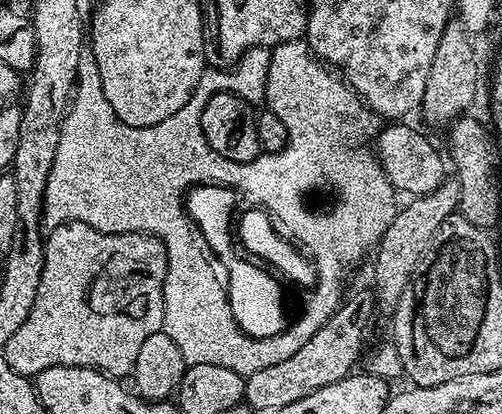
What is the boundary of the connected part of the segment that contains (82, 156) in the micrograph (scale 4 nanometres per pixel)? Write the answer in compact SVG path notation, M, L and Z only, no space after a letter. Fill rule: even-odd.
M295 39L289 43L279 43L271 48L269 55L272 56L268 59L268 76L264 83L259 83L255 73L248 67L236 67L233 71L206 69L190 101L186 101L186 105L178 109L174 117L166 117L166 121L158 121L158 125L131 127L119 119L114 109L110 109L106 93L102 93L98 61L94 61L91 46L85 45L82 57L78 57L76 90L64 113L58 137L58 153L54 153L54 165L50 165L50 181L46 183L44 194L45 224L86 222L101 228L106 234L144 232L160 239L168 258L163 330L170 341L178 345L178 353L182 353L185 364L222 365L245 377L258 373L258 369L278 365L278 361L286 361L286 357L298 353L298 349L302 349L302 345L306 345L306 341L310 341L310 337L314 337L326 325L345 298L344 279L340 275L346 274L355 263L362 262L364 254L367 251L369 254L375 248L398 210L398 192L370 146L382 127L376 112L360 100L356 90L344 82L333 68L321 63L313 55L307 42ZM219 91L230 91L253 105L260 105L265 99L268 102L265 103L267 110L278 113L278 121L286 125L287 146L273 155L262 153L249 163L235 163L215 153L202 133L202 109L206 109L206 101L210 101ZM216 189L234 189L242 199L234 205L232 219L246 217L246 203L250 203L248 213L252 213L252 205L260 205L256 213L267 217L272 223L280 219L288 232L308 243L318 259L318 275L322 277L320 289L312 291L312 303L308 303L304 319L282 337L270 341L248 341L240 335L226 303L226 285L230 285L230 279L222 263L222 253L216 247L208 249L200 233L194 233L188 219L182 217L182 209L186 209L190 193L214 192Z

